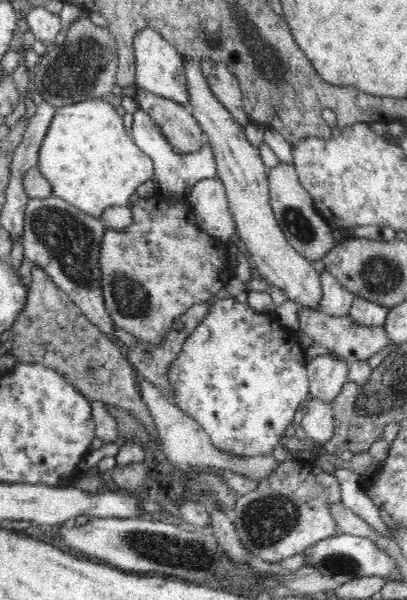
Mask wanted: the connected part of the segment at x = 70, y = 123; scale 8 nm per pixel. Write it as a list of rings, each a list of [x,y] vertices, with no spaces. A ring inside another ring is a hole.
[[[94,98],[56,108],[44,142],[38,151],[36,167],[50,183],[54,195],[73,204],[86,214],[100,218],[106,207],[128,206],[128,199],[136,188],[146,180],[152,180],[153,166],[152,158],[138,149],[134,138],[124,129],[122,117],[116,113],[114,103]]]

